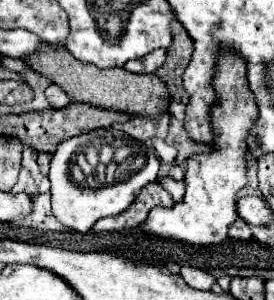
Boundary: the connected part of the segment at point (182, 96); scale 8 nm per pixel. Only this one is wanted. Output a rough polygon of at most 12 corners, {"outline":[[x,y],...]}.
{"outline":[[180,21],[172,23],[174,41],[156,75],[172,99],[186,105],[182,87],[194,45]]}

